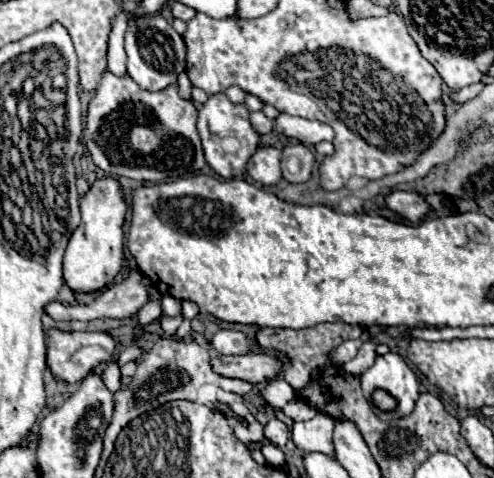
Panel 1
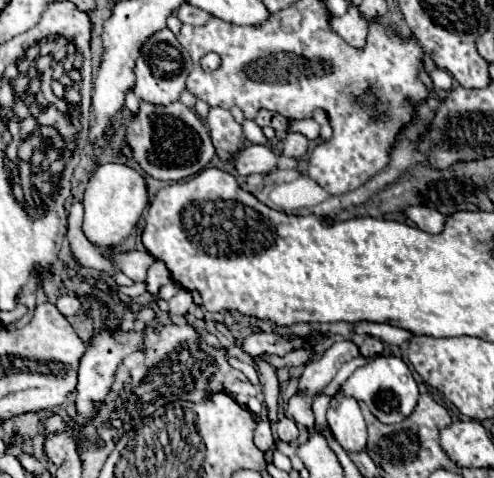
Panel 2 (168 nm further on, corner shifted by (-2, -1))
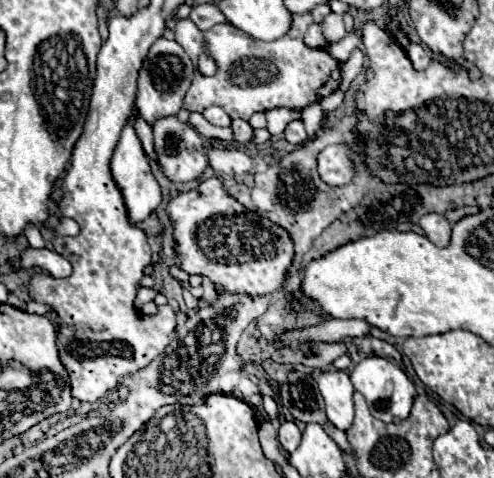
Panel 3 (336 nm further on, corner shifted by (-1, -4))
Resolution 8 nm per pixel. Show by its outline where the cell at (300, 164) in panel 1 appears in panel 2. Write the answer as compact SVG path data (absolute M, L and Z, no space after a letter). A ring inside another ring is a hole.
M288 133L284 139L284 157L292 157L292 159L300 159L306 155L308 149L308 139L300 133Z

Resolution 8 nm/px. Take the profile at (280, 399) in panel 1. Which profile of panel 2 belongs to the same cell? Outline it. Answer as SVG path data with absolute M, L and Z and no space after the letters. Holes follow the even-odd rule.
M338 341L330 349L324 351L322 357L306 363L304 373L298 381L298 393L314 395L328 387L328 383L336 377L338 369L350 359L358 357L360 351L352 341Z

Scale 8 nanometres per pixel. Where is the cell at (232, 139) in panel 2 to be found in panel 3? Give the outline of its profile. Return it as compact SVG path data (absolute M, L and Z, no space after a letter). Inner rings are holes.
M209 106L203 110L203 116L207 118L207 122L211 122L213 126L229 126L231 118L225 114L225 110L221 110L219 106Z

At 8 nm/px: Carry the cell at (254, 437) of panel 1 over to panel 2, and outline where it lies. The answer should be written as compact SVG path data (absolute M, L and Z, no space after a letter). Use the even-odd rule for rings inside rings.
M266 419L258 421L258 427L254 431L254 445L260 451L268 451L268 449L274 447L274 437L272 437L272 431L270 431L270 423Z

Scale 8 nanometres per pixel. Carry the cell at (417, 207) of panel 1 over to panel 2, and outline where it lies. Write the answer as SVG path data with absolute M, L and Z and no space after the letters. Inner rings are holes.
M414 205L414 207L406 209L406 215L426 233L440 233L444 229L444 219L446 217L442 213L438 213L436 209Z

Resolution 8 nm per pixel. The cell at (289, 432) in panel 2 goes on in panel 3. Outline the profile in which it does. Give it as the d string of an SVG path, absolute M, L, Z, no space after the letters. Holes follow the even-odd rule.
M283 422L279 428L279 442L287 452L293 452L299 446L301 440L301 432L297 428L295 422ZM287 426L287 428L285 428Z

